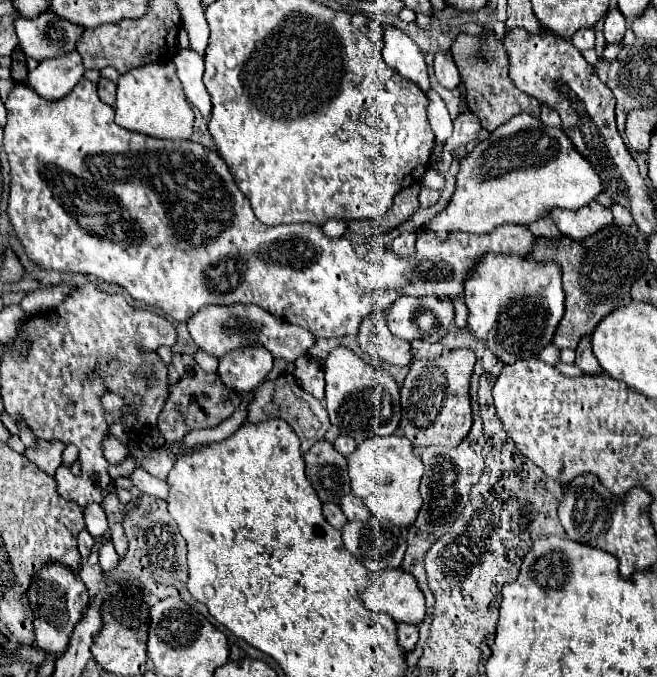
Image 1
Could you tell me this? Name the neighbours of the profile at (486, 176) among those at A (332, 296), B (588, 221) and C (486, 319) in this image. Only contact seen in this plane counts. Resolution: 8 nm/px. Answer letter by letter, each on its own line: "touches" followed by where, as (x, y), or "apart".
A: touches (470, 233)
B: touches (570, 209)
C: apart

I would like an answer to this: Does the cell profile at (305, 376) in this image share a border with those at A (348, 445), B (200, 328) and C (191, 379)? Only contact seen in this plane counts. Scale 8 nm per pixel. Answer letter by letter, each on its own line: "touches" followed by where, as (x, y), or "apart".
A: apart
B: touches (300, 357)
C: apart

